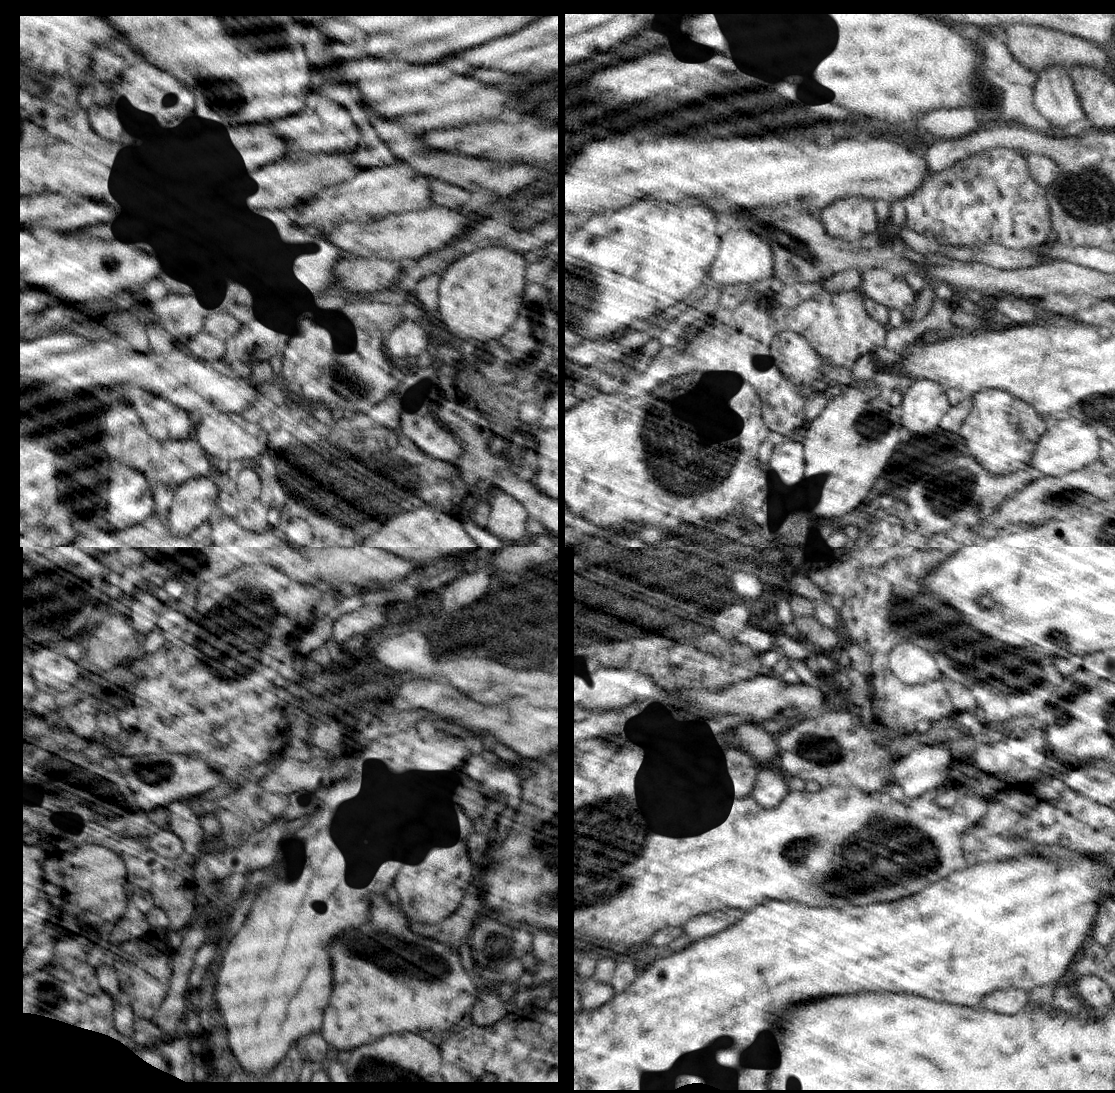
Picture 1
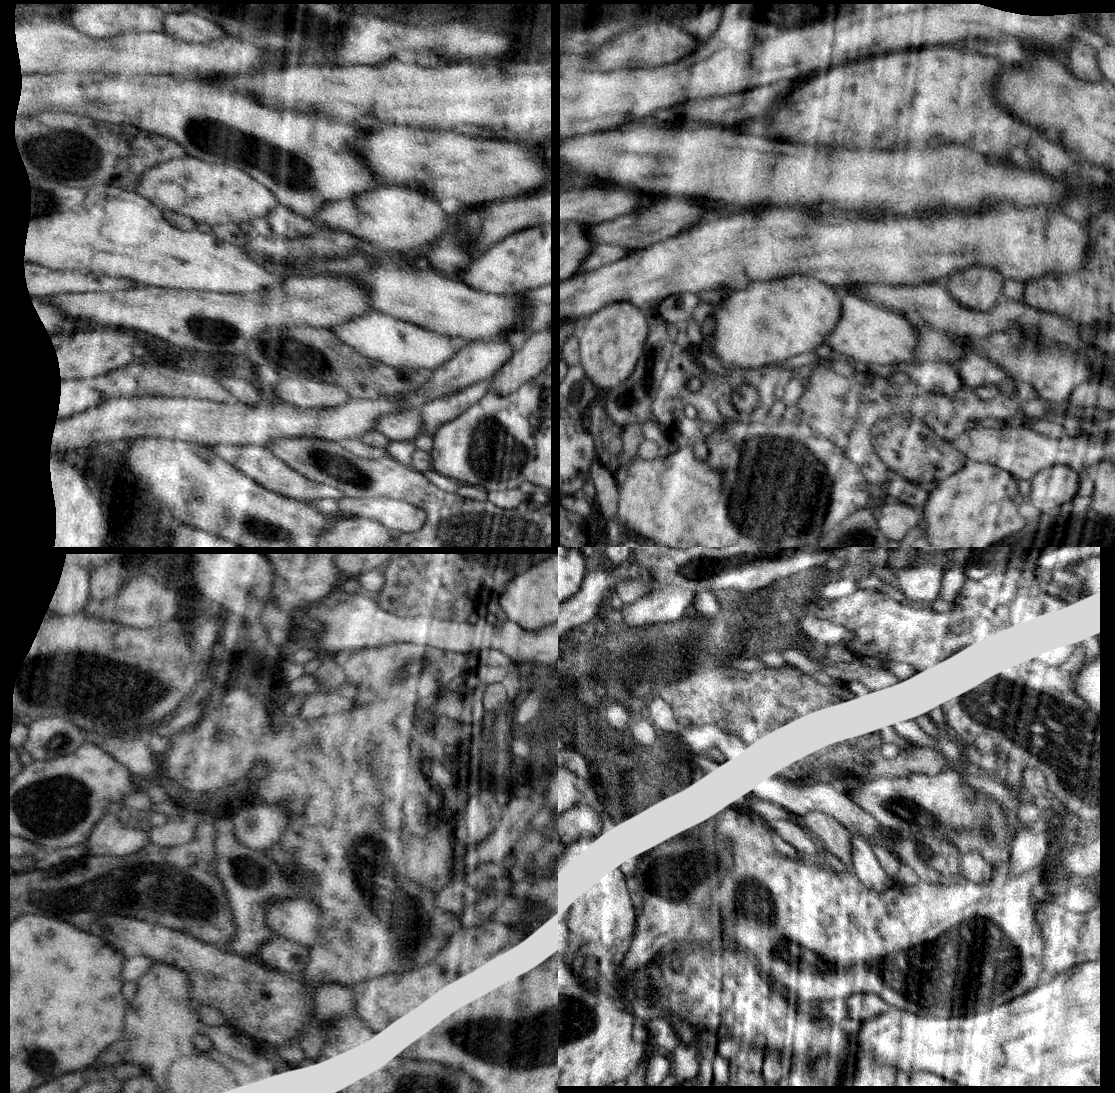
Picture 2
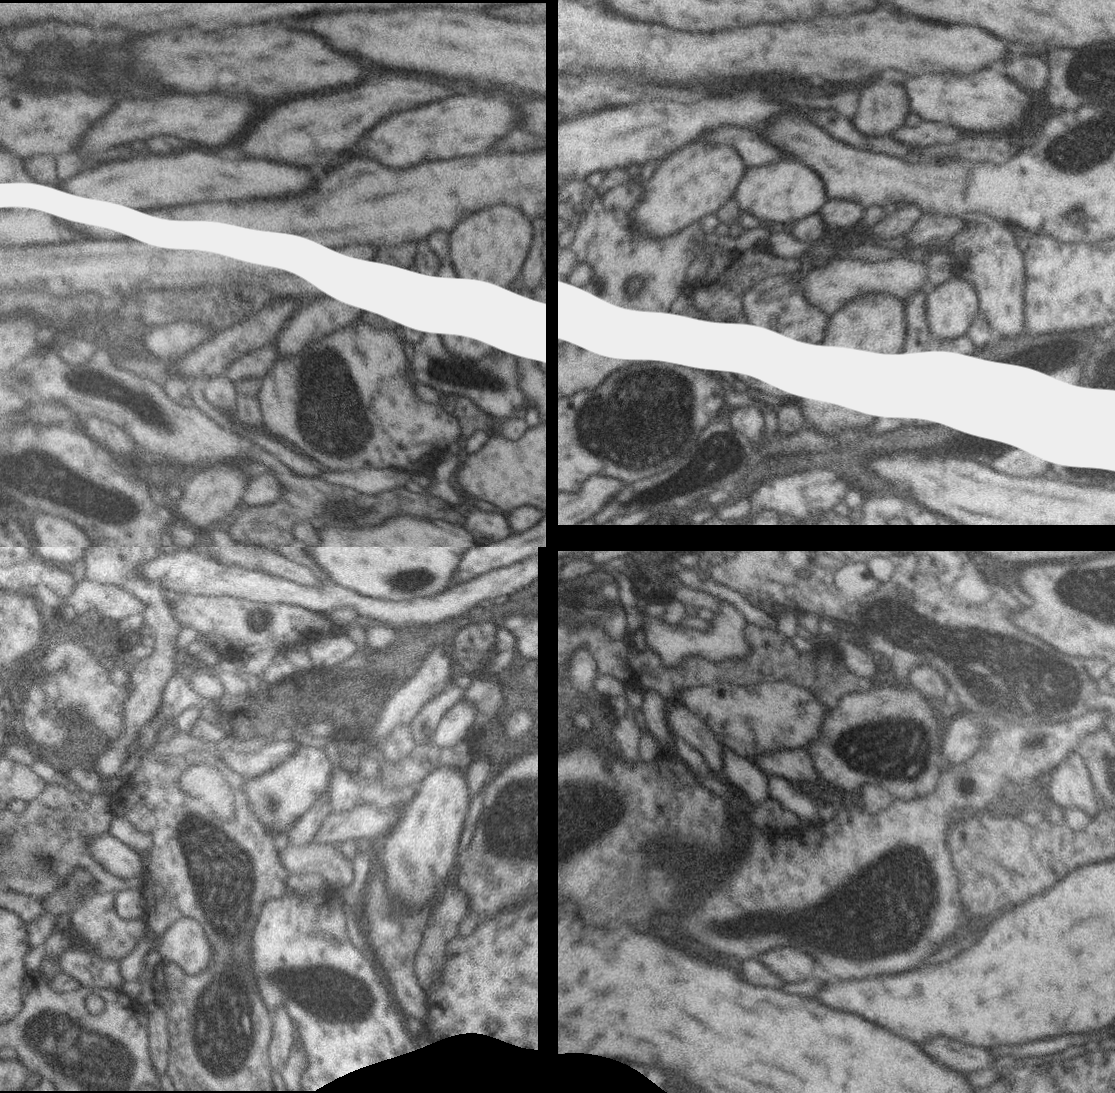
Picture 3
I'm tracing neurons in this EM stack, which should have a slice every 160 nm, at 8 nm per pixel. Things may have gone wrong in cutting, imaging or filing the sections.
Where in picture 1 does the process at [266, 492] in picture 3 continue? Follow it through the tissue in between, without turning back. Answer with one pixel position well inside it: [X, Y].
[229, 437]

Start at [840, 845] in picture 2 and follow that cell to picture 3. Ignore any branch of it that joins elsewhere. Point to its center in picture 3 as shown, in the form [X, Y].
[690, 728]

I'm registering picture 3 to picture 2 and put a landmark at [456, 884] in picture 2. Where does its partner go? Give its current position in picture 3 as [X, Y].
[267, 837]

